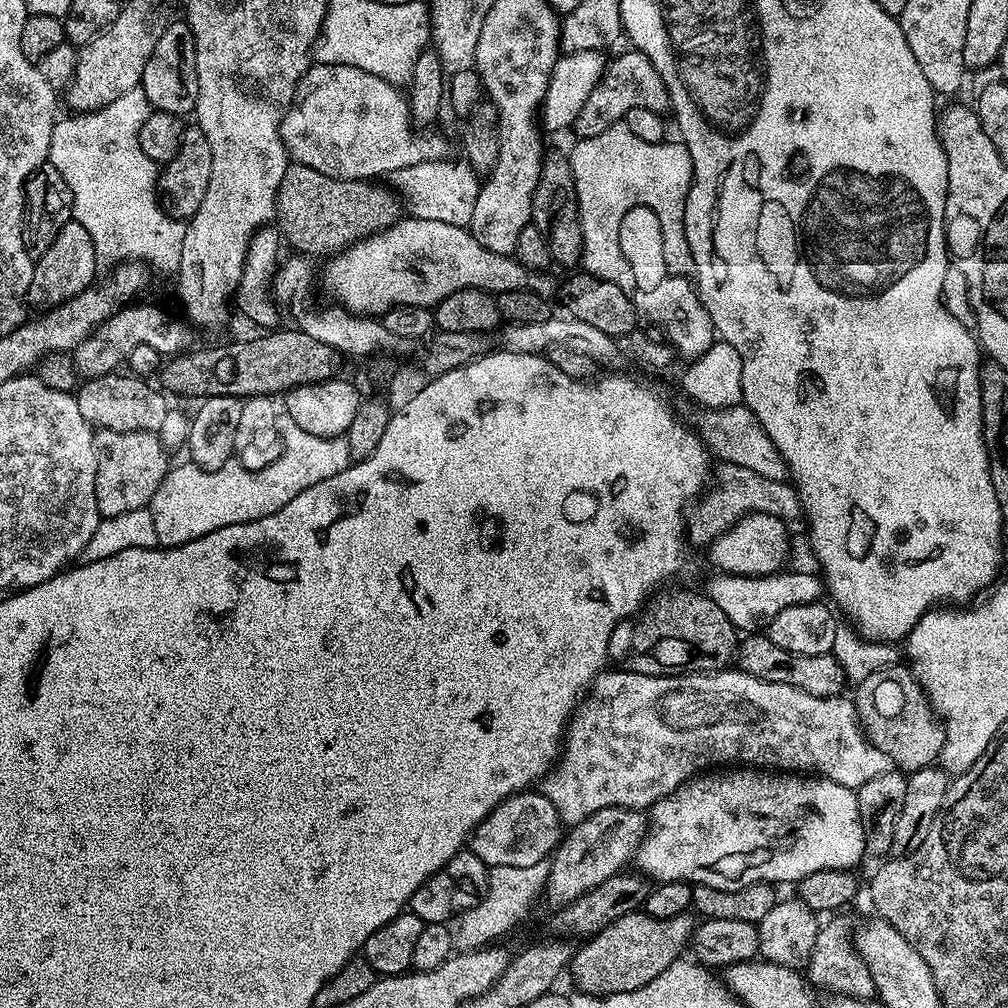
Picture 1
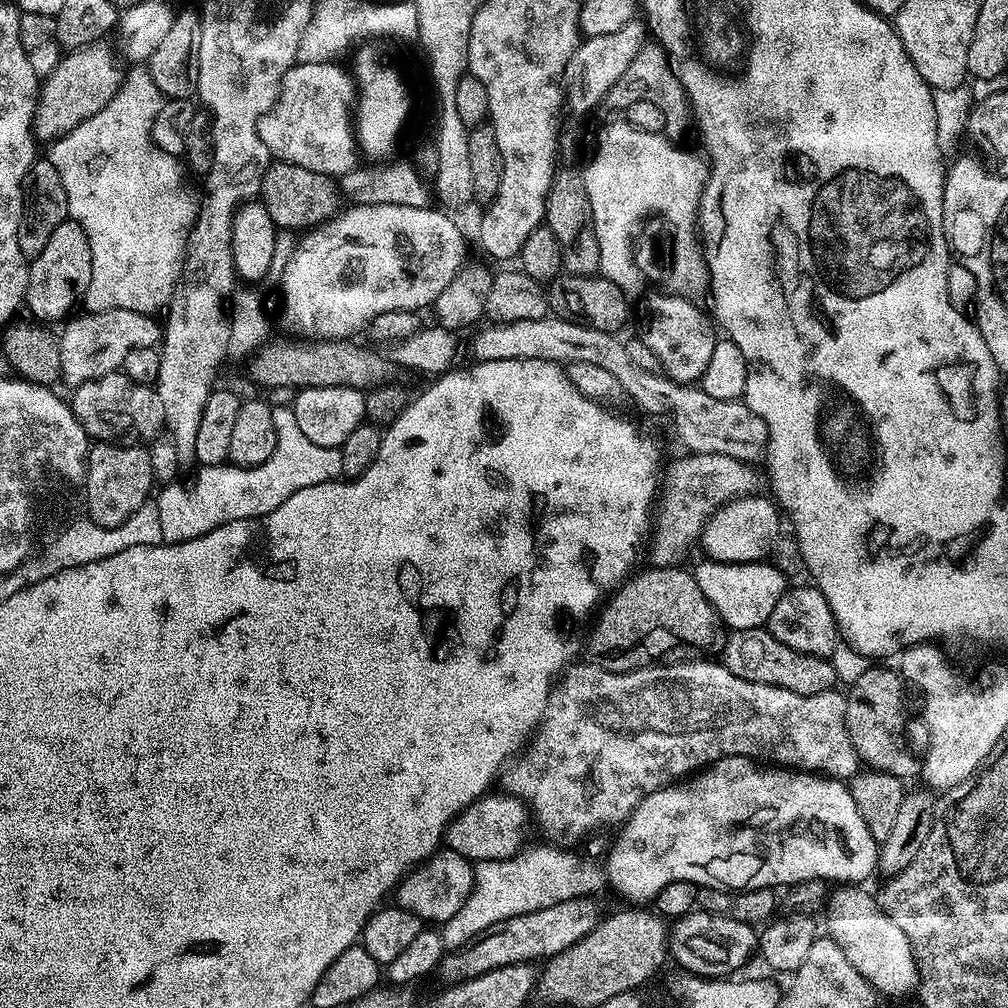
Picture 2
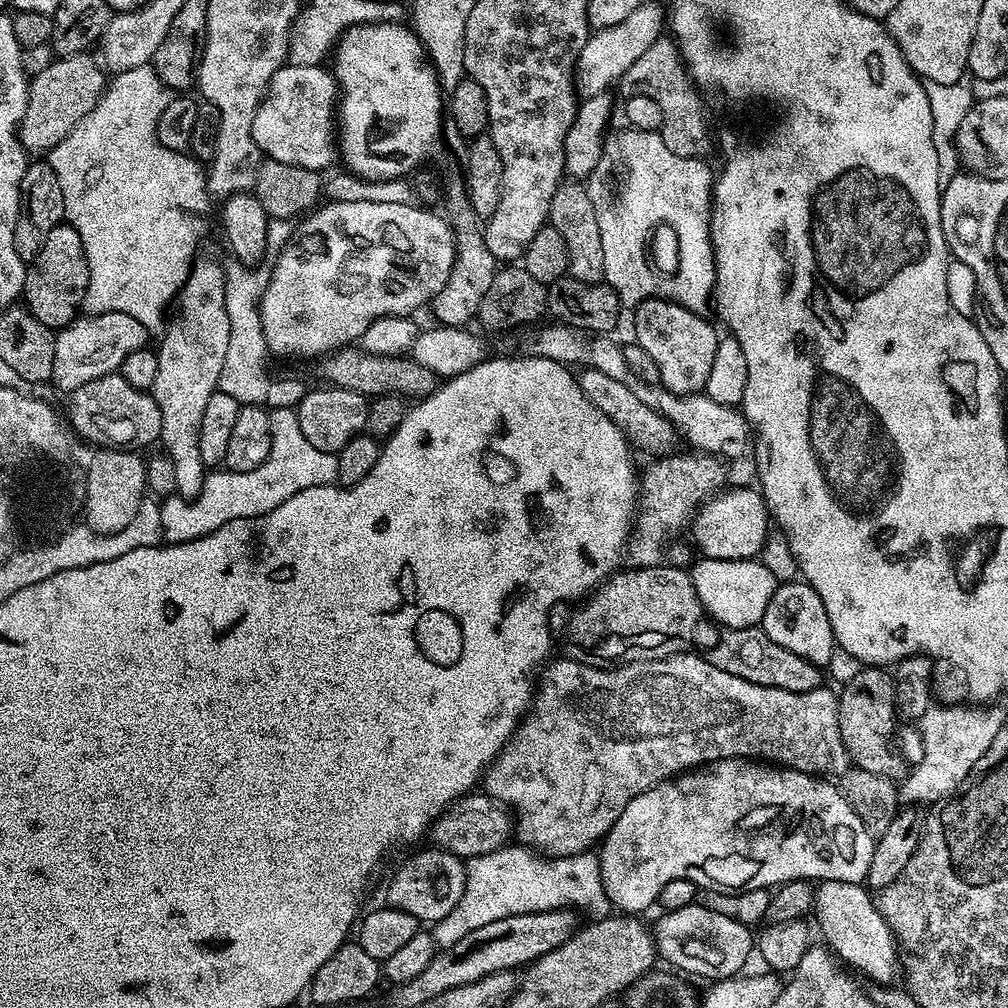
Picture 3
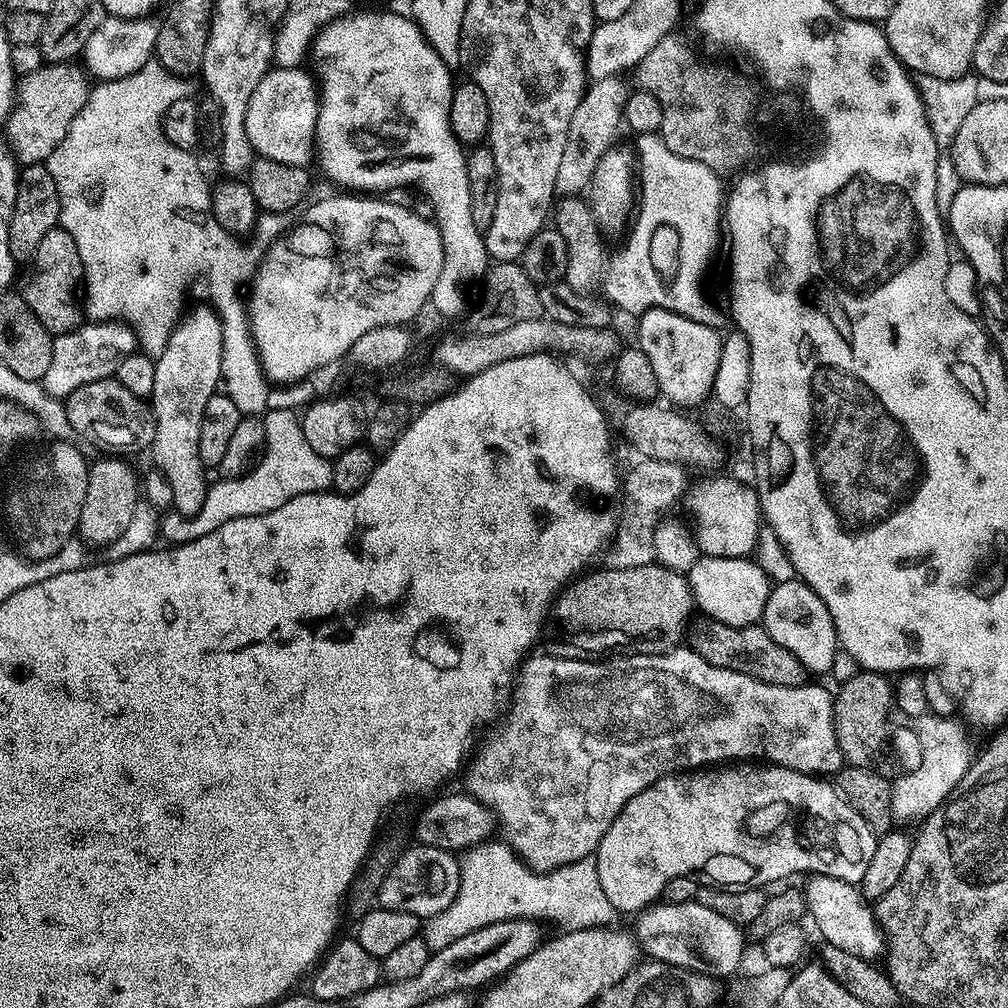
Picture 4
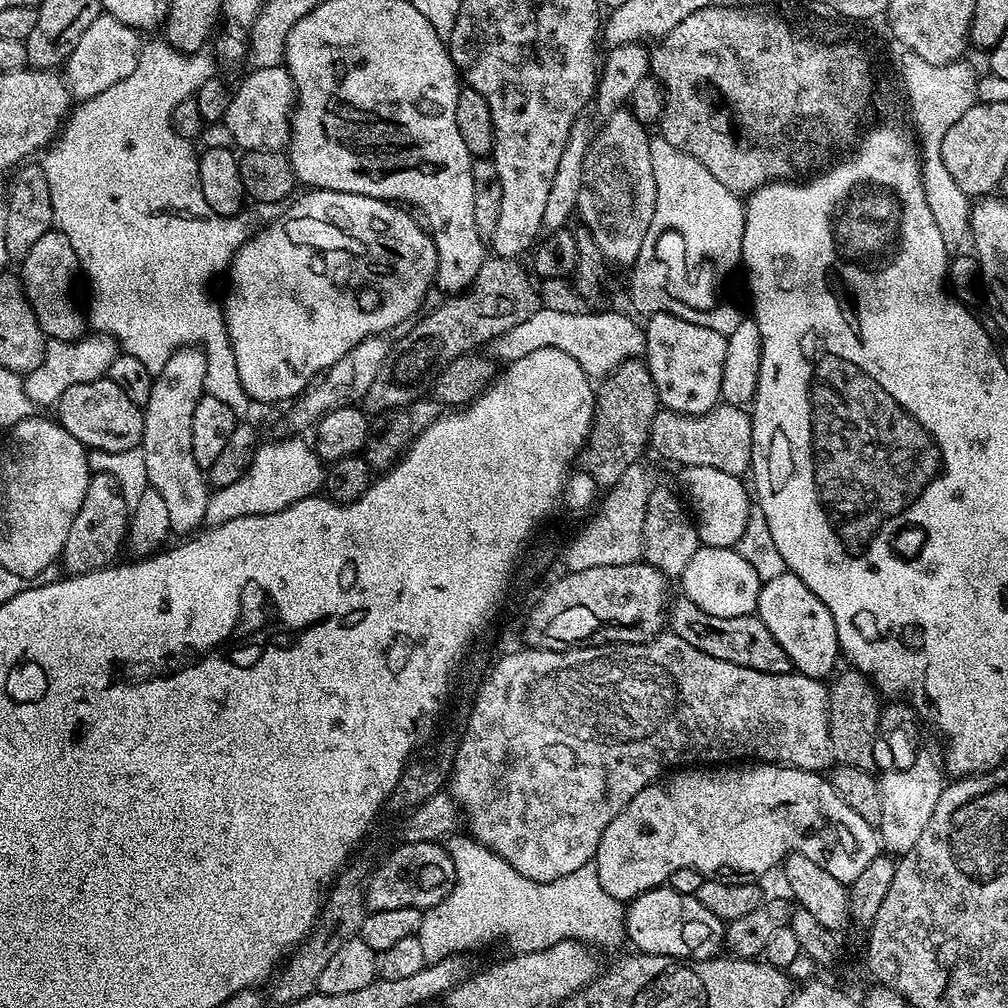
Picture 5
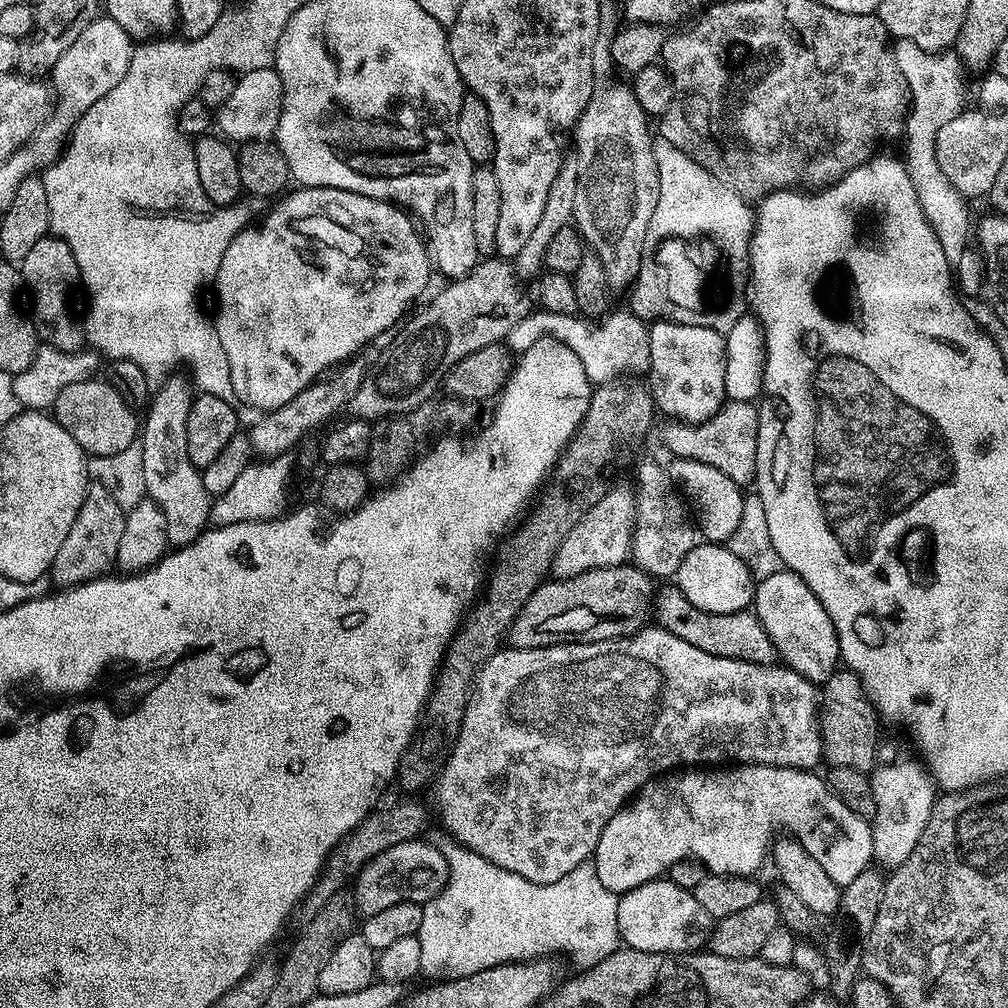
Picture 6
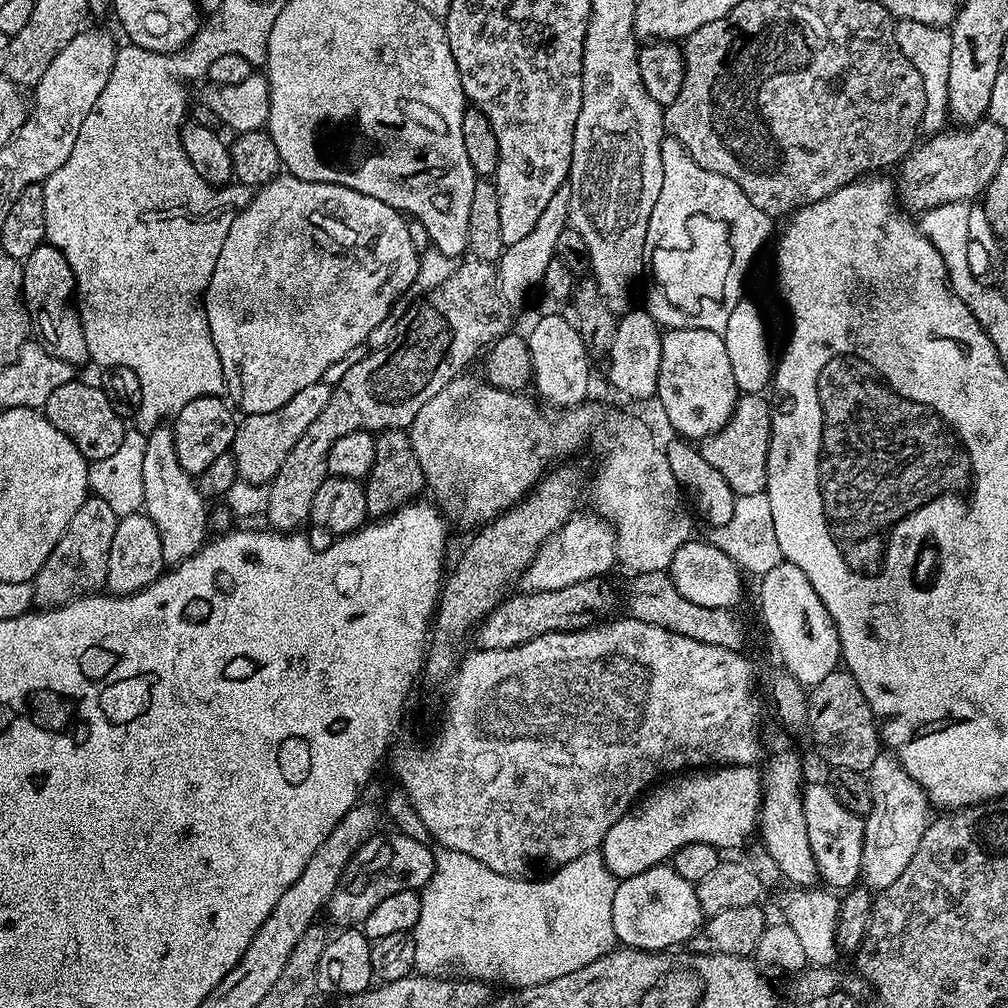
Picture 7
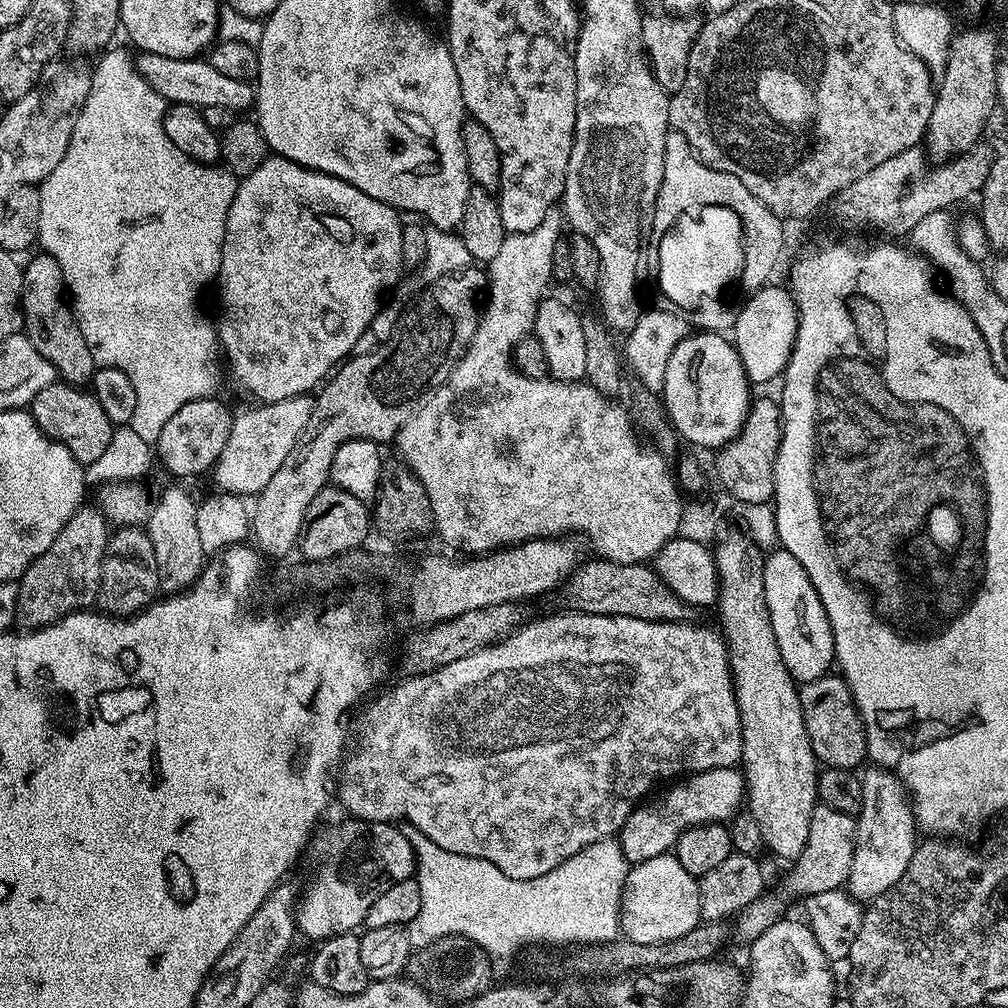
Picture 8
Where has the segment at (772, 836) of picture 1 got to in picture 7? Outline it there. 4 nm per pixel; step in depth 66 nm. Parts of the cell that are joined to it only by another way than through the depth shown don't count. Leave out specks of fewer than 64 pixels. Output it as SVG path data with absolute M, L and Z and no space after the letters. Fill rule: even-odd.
M750 764L718 766L679 773L667 780L670 781L655 785L639 803L629 808L626 814L622 814L622 818L618 818L614 826L610 826L602 851L606 866L613 876L623 878L642 874L642 870L650 870L654 865L671 859L682 846L706 844L721 850L727 850L727 848L740 850L753 839L760 819L762 772L759 767ZM827 783L810 784L803 789L802 795L806 816L806 834L810 834L810 850L816 859L816 871L819 879L825 880L823 883L829 889L847 890L861 879L864 821L850 810L846 810L846 806L838 802L838 798L834 798L832 789Z

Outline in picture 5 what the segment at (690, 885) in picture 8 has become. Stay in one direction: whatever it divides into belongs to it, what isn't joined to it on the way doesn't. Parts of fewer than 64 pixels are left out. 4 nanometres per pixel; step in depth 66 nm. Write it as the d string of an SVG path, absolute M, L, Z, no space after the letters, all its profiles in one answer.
M667 886L635 896L624 913L624 931L636 952L646 952L649 956L673 956L675 960L685 962L719 957L725 947L725 927L725 921L710 914L696 895L687 896Z

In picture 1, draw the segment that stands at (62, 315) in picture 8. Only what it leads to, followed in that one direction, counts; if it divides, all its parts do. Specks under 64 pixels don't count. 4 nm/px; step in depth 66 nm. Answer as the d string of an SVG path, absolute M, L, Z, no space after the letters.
M73 218L62 226L62 230L58 230L58 238L50 242L46 254L35 257L27 303L37 304L40 310L58 307L62 302L82 294L82 290L92 287L97 279L96 268L98 261L94 254L94 242L90 242L89 232Z

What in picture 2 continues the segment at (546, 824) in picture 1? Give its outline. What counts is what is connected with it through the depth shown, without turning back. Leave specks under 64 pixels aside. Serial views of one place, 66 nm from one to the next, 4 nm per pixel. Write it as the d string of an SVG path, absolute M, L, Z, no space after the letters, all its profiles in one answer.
M511 794L492 795L481 796L465 812L452 820L443 839L447 851L462 854L473 862L509 860L512 856L520 855L525 847L524 839L528 836L529 805L520 797Z

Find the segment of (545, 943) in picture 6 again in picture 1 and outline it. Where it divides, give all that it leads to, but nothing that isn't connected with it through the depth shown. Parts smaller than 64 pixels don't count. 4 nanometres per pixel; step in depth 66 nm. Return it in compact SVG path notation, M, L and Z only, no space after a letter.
M535 864L534 866L498 866L491 869L488 874L488 889L482 898L482 902L478 902L478 906L474 906L470 911L463 913L459 917L458 923L454 928L454 944L460 952L474 952L477 948L486 948L497 943L499 936L504 936L528 911L532 908L532 903L536 899L541 899L542 893L545 891L548 882L548 864Z

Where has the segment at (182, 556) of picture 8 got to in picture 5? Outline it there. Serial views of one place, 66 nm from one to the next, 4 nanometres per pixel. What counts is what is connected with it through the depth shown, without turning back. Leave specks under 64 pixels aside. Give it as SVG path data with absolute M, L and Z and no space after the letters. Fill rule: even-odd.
M199 347L180 348L166 362L162 371L155 373L150 390L150 402L143 405L146 474L151 488L166 502L169 526L180 538L195 533L204 524L210 495L205 469L194 462L190 437L194 430L194 406L205 395L206 362ZM197 527L197 528L196 528ZM196 528L196 529L195 529ZM188 532L188 533L187 533Z

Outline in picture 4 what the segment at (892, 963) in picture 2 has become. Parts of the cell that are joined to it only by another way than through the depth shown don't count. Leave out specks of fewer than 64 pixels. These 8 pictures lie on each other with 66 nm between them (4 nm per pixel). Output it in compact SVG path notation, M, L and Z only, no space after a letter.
M812 874L812 877L802 884L802 891L807 915L810 920L812 916L817 930L828 939L826 941L829 945L840 947L842 951L849 951L850 954L869 961L875 961L876 955L885 951L884 934L880 931L873 909L861 896L857 885L847 884L823 874Z

